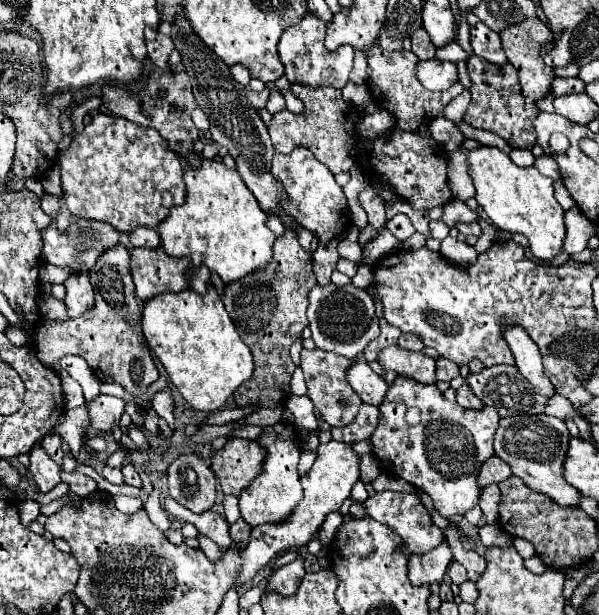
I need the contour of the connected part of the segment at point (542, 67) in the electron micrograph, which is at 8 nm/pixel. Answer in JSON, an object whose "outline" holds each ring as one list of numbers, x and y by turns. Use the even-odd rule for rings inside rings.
{"outline":[[524,18,522,22,512,24,506,30,502,30,500,38,502,38,502,46,504,46,508,62,514,66,514,70,518,70,518,80,520,80,520,86,522,86,522,94,526,94,526,98,530,98,534,102,538,98,546,96,550,92,550,82,554,80,552,68,546,66,540,58,540,48,546,42,550,42,548,26,538,18]]}

